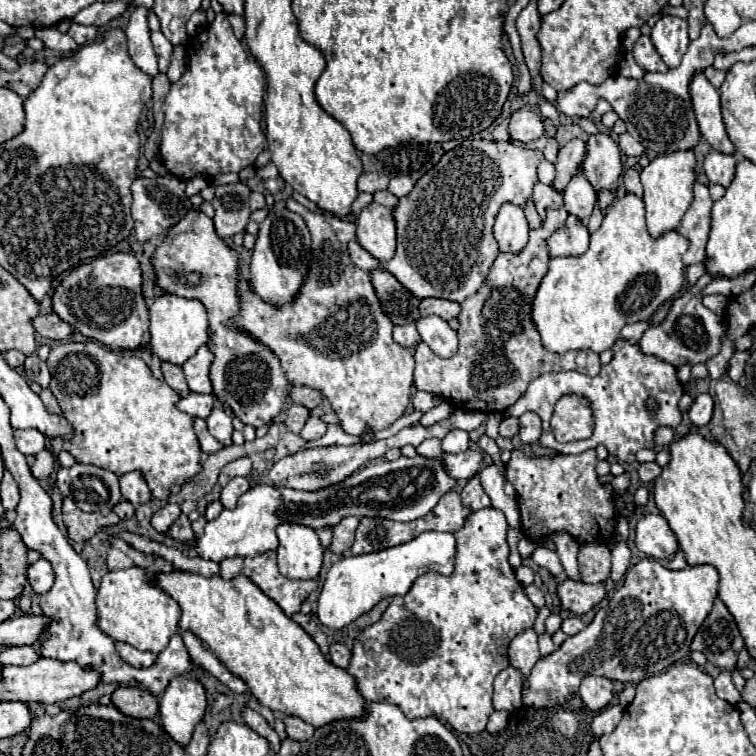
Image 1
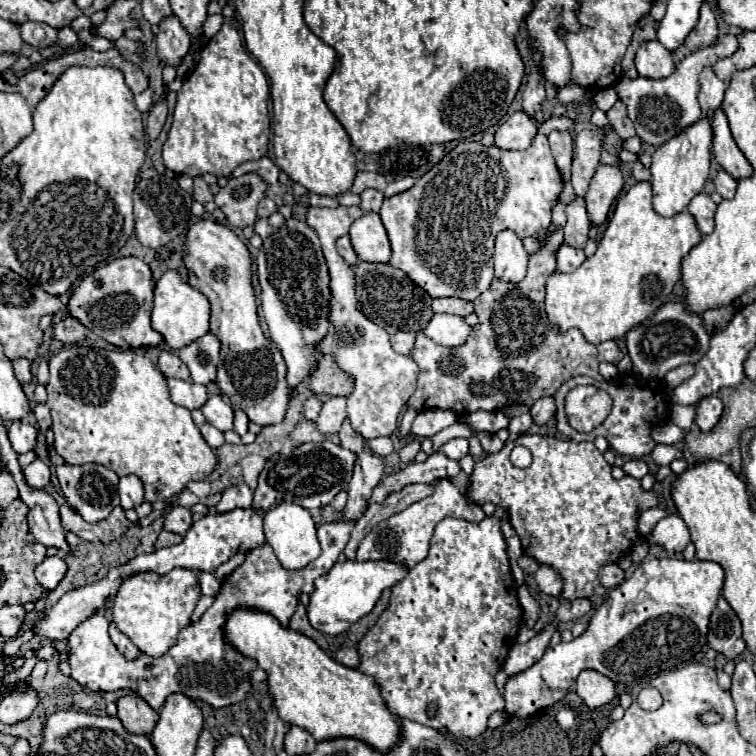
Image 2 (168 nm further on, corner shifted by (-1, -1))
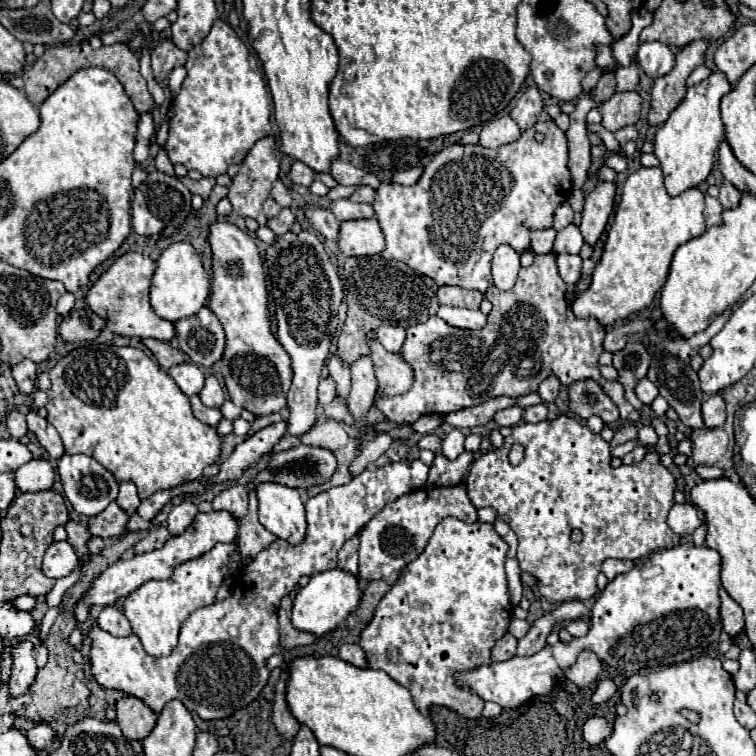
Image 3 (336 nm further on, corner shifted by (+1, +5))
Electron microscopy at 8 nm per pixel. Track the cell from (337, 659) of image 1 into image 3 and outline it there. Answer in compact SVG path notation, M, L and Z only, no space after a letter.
M344 644L338 656L356 668L366 668L366 654L358 644Z

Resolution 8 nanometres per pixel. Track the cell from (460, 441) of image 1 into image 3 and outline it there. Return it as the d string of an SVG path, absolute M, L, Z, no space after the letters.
M452 430L442 442L442 454L448 460L456 460L464 452L464 434L460 430Z

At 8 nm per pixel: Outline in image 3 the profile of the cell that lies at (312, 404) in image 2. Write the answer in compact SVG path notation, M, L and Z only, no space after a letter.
M330 376L322 378L320 388L318 388L318 402L322 406L326 406L326 404L330 404L334 400L334 396L336 396L336 382Z

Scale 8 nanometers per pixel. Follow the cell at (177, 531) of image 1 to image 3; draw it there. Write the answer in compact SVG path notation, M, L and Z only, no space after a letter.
M158 526L154 530L150 530L150 534L146 538L142 538L136 546L134 546L134 554L144 554L156 548L162 548L166 544L166 540L170 538L170 532L164 526Z

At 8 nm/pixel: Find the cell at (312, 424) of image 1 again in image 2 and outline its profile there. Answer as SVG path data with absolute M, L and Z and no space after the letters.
M326 398L316 420L316 428L322 434L336 434L346 418L346 398Z

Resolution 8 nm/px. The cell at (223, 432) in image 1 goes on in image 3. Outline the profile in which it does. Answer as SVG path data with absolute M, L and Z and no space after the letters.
M212 374L206 376L206 384L204 384L202 392L200 392L200 400L202 400L206 406L210 406L210 408L220 408L220 406L222 406L222 402L224 402L226 398L224 398L222 386L220 386L220 382L216 380L216 376L212 376Z

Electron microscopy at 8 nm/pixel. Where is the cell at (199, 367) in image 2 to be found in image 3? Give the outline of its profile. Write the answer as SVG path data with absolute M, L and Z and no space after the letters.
M202 306L202 310L190 318L178 320L176 338L182 352L200 368L210 368L222 358L226 342L224 328L208 306Z

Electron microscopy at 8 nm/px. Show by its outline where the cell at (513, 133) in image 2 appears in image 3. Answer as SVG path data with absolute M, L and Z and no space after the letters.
M504 116L504 118L490 120L488 124L484 124L478 144L484 148L500 148L504 144L516 142L518 138L520 138L518 124L510 116Z

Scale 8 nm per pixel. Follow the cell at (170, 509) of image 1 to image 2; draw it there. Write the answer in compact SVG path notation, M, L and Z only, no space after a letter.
M174 506L166 516L164 516L164 530L184 534L192 526L192 512L184 506Z

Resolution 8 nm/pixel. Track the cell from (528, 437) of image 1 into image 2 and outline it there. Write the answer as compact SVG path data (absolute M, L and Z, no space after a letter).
M540 398L532 404L530 416L536 426L544 426L554 416L554 400L552 398Z

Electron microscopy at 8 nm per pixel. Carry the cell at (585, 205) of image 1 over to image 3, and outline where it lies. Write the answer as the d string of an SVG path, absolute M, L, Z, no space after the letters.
M568 224L562 232L556 234L554 252L556 254L578 254L582 244L584 244L584 240L582 240L582 234L580 234L578 226L576 224Z

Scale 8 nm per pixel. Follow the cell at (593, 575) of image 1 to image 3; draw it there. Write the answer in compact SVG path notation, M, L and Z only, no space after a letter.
M610 558L610 560L602 562L602 572L606 574L608 580L614 580L618 574L632 570L632 566L634 566L632 560L614 560L614 558Z

